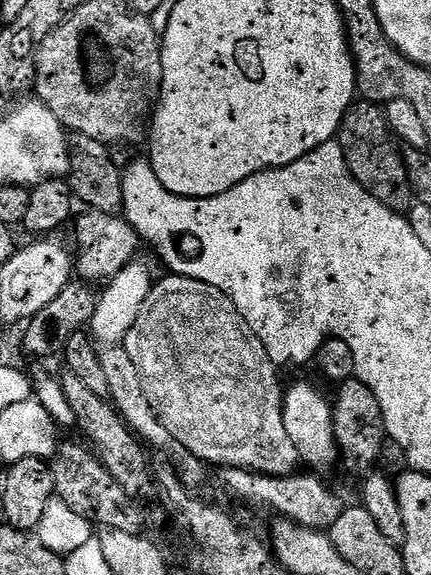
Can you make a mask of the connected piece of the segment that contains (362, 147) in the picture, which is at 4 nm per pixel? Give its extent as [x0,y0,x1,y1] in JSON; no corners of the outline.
[338,101,414,213]

